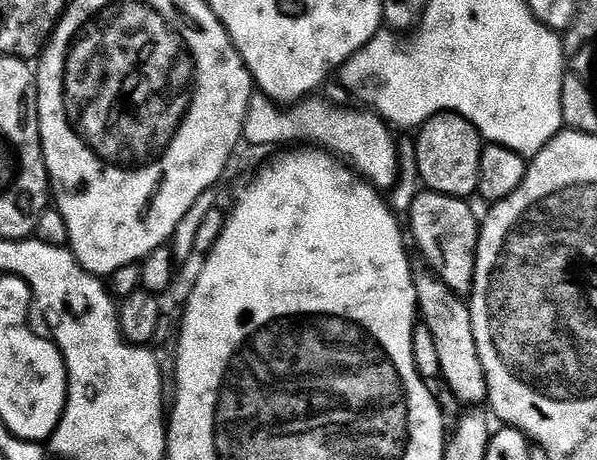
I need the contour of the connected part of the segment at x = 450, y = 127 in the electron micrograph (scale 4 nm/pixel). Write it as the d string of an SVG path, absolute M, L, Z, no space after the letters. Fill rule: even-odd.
M436 113L419 128L416 139L416 167L423 186L455 199L468 199L480 186L480 162L485 144L470 121L455 113Z

